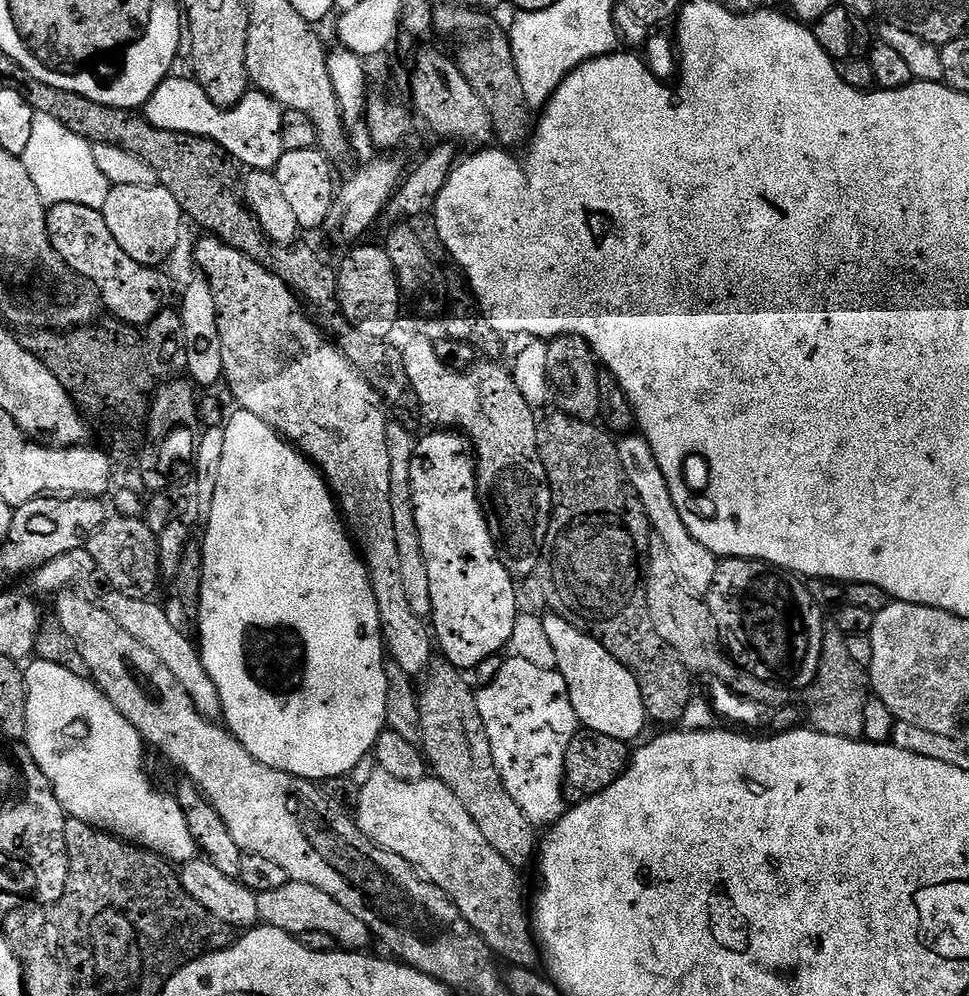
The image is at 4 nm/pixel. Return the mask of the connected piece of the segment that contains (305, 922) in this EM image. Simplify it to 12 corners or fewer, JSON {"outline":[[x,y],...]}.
{"outline":[[289,880],[259,893],[267,927],[322,930],[344,950],[372,931],[318,886]]}

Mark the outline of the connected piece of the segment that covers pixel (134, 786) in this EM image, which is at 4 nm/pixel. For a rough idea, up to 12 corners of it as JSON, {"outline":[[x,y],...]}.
{"outline":[[33,659],[26,743],[71,819],[197,859],[140,731]]}

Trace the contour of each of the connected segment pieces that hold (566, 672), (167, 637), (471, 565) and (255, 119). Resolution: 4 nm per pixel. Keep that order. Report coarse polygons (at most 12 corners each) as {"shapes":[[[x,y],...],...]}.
{"shapes":[[[542,622],[577,721],[639,741],[642,690],[602,642]],[[105,590],[98,603],[182,682],[197,712],[221,719],[193,637],[159,603]],[[468,437],[416,440],[410,482],[443,659],[507,649],[518,584]],[[169,75],[142,114],[205,136],[237,165],[271,172],[285,152],[279,104],[248,91],[219,109]]]}

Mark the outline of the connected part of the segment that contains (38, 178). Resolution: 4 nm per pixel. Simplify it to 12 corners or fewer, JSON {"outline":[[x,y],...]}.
{"outline":[[35,114],[21,160],[47,205],[102,210],[92,145]]}

